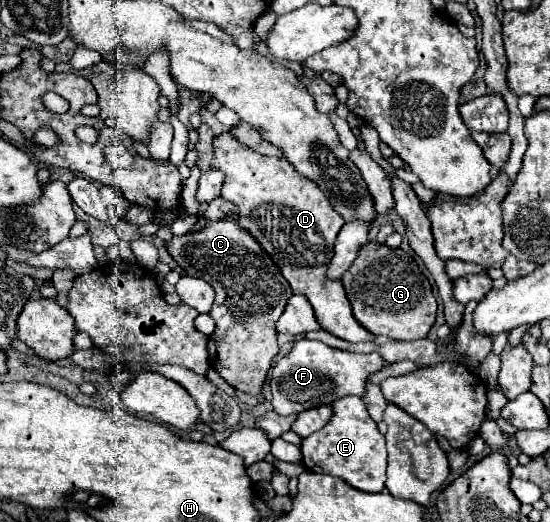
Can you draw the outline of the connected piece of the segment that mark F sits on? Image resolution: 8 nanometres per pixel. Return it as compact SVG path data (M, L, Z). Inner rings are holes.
M298 340L294 348L276 362L270 374L272 406L278 414L298 414L322 404L332 404L336 398L356 394L362 396L370 374L384 366L380 354L352 354L330 348L318 340Z

